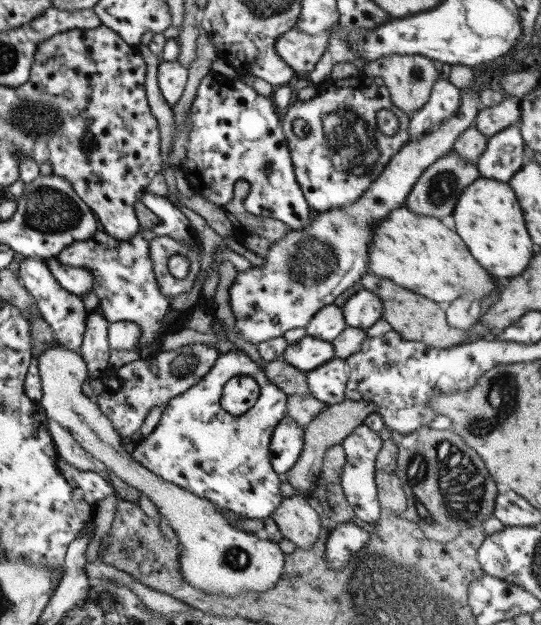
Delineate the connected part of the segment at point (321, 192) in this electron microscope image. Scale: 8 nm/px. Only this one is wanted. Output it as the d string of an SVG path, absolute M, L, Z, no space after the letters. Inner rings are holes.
M363 73L344 78L329 77L315 86L314 97L308 101L294 101L281 112L280 118L292 173L313 213L354 203L409 139L410 116L392 105L384 86L378 87ZM381 109L391 111L398 120L398 130L392 136L384 136L376 127L374 115ZM294 119L302 119L308 125L307 133L301 138L292 132Z

